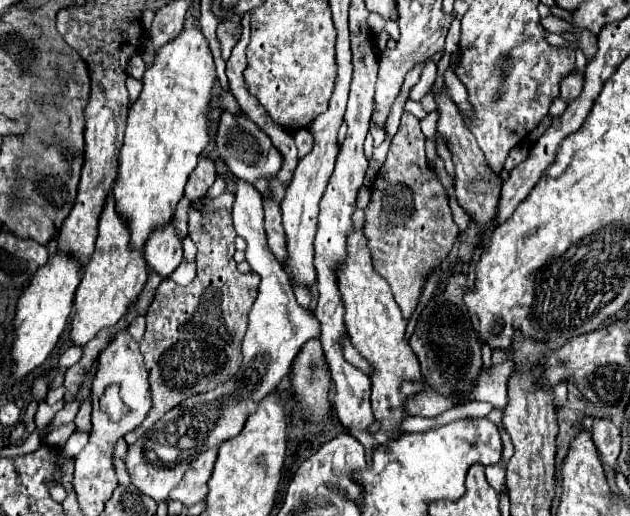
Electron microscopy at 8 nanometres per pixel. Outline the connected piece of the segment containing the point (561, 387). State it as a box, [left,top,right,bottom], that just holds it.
[553,382,567,410]

